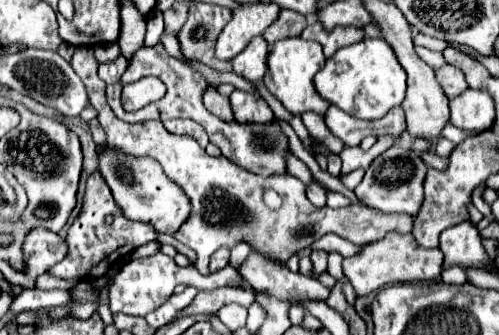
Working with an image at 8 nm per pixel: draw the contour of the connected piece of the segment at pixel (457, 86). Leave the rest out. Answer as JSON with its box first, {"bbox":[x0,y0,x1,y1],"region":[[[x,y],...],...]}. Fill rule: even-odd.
{"bbox":[436,64,468,98],"region":[[[452,64],[438,68],[436,78],[438,78],[438,82],[444,88],[448,98],[456,98],[458,94],[462,94],[468,88],[468,84],[464,80],[464,72],[458,66],[452,66]]]}

